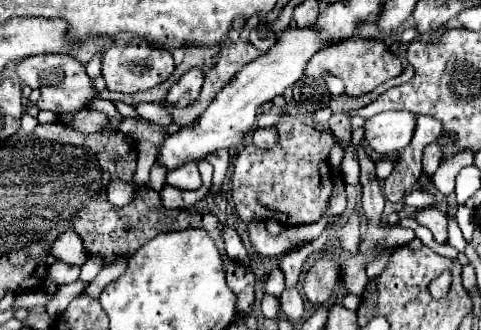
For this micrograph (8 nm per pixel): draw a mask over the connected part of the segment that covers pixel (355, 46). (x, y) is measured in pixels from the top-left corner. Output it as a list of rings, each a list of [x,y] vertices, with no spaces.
[[[357,36],[345,44],[337,44],[337,46],[329,46],[325,50],[319,50],[313,56],[313,60],[307,64],[304,75],[318,78],[322,77],[322,73],[329,72],[331,76],[337,76],[345,82],[347,96],[361,96],[361,94],[371,92],[373,88],[377,88],[385,80],[399,76],[403,70],[405,68],[401,64],[401,60],[389,50],[385,40]]]

